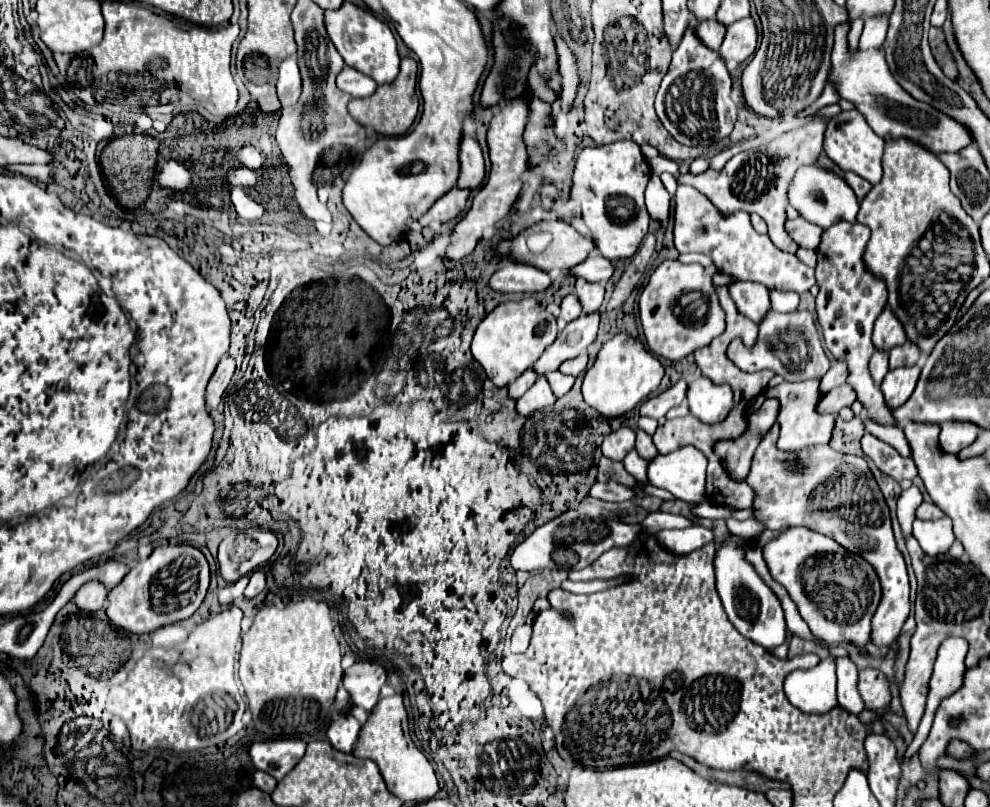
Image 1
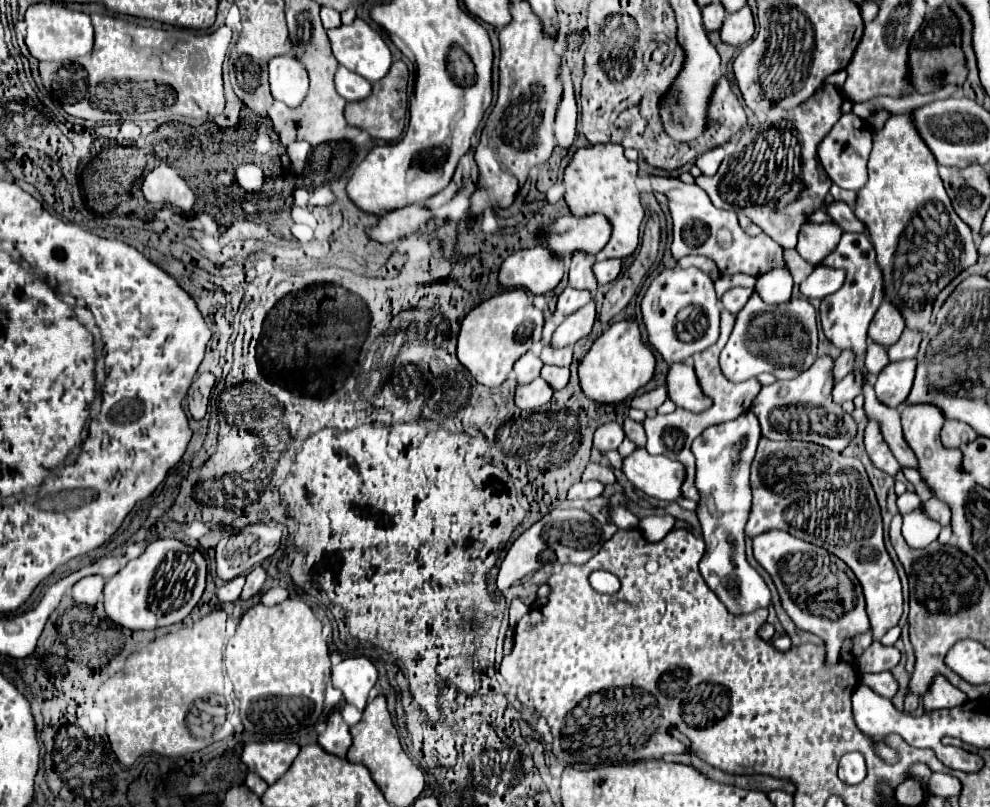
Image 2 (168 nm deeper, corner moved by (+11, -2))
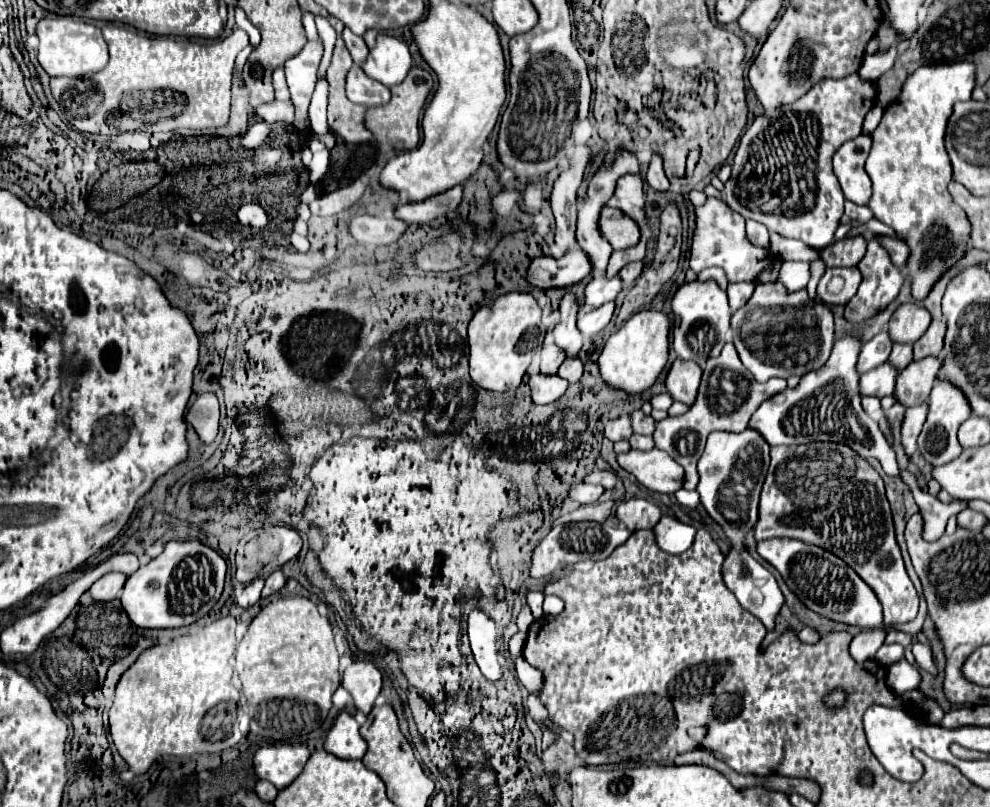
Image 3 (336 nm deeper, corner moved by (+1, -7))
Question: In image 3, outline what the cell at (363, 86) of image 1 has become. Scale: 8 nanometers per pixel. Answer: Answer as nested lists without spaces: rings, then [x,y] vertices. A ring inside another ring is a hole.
[[[353,65],[347,75],[347,99],[359,105],[375,107],[389,103],[391,93],[385,85],[367,77],[359,65]]]

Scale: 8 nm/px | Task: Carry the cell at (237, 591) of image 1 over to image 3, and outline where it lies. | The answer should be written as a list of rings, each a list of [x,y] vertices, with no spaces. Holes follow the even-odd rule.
[[[255,579],[255,581],[247,583],[247,585],[239,591],[239,595],[237,595],[239,607],[247,609],[247,607],[255,605],[255,603],[261,599],[261,589],[263,589],[263,579]]]

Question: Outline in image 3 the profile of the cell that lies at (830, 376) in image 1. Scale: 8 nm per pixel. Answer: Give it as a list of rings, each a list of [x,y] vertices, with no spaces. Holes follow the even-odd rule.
[[[883,331],[883,333],[875,335],[871,341],[867,341],[859,355],[859,373],[867,373],[867,371],[879,367],[881,363],[885,363],[889,359],[891,347],[893,347],[893,341],[889,339],[887,331]]]

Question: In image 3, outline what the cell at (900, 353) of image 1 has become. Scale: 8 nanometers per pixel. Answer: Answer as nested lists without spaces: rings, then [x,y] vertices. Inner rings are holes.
[[[935,319],[927,333],[915,341],[915,359],[923,359],[927,355],[939,355],[943,351],[943,339],[945,339],[947,323],[943,319]]]

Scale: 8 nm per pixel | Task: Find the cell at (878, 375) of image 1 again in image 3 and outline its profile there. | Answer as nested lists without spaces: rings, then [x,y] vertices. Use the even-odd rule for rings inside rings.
[[[895,343],[889,361],[895,363],[897,369],[905,369],[913,361],[913,345],[911,343]]]

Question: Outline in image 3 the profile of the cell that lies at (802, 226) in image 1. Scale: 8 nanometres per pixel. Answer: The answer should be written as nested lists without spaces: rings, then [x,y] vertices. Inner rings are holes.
[[[863,235],[855,239],[843,239],[821,251],[827,267],[857,267],[867,251],[867,239]]]

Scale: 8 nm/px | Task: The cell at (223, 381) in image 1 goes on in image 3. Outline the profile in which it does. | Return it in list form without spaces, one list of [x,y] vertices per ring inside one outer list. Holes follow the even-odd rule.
[[[203,393],[189,407],[185,421],[193,425],[203,445],[211,445],[219,433],[219,403],[213,393]]]

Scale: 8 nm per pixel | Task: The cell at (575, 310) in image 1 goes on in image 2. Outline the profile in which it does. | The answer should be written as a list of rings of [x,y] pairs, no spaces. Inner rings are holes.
[[[567,286],[557,300],[557,310],[563,314],[573,314],[575,310],[579,310],[583,304],[587,304],[591,300],[593,300],[593,296],[589,292],[581,292],[581,290]]]

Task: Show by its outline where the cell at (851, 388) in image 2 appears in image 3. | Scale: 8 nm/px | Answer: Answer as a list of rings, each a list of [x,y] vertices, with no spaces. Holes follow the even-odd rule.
[[[889,361],[863,373],[861,375],[861,395],[875,395],[875,397],[893,395],[897,375],[899,375],[899,369],[891,365]]]

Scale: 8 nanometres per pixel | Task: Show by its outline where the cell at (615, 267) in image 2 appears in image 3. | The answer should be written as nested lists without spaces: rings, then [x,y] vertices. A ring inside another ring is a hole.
[[[633,261],[619,271],[619,277],[623,279],[623,283],[633,283],[641,275],[641,271],[643,271],[643,261]]]

